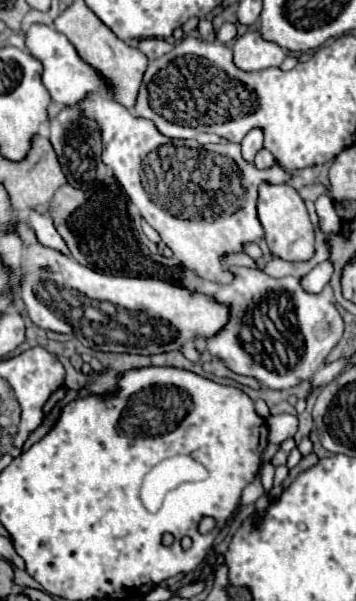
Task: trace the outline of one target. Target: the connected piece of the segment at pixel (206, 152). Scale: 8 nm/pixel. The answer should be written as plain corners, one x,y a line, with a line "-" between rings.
92,94
92,98
80,102
80,108
84,114
88,114
88,118
96,118
96,122
100,122
104,164
114,172
114,178
122,184
128,198
140,208
142,218
174,252
174,258
206,282
230,284
234,274
226,268
224,258
228,254
244,252
250,242
264,238
264,230
256,218
258,184
264,180
272,184
284,184
290,180
290,174
286,174
278,162
268,170
258,170
254,164
242,158
240,144
198,144
196,140
166,138
156,130
156,126
152,126
152,122
132,116
122,104
102,94

